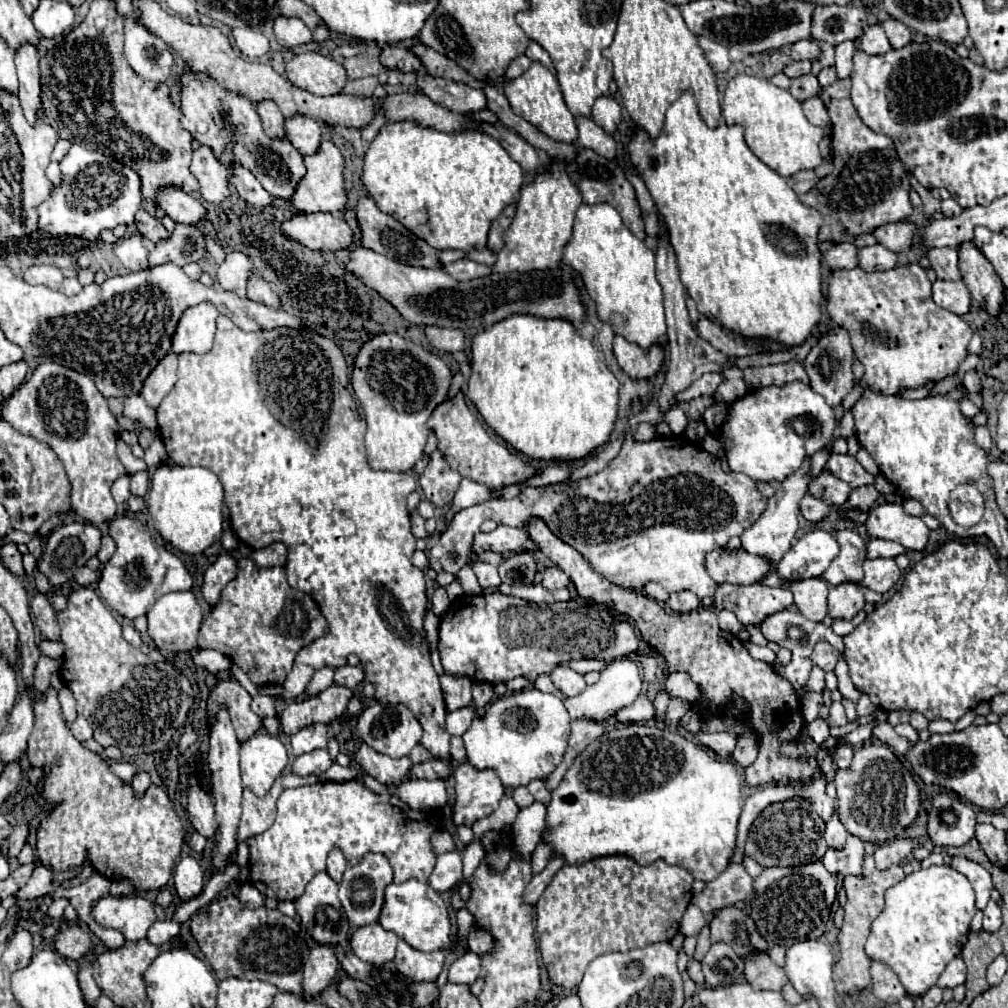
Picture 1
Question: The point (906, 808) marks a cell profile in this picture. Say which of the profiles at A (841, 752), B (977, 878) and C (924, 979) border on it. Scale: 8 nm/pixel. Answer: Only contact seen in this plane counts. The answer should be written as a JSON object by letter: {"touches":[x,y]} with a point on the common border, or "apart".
{"A":{"touches":[851,761]},"B":"apart","C":"apart"}

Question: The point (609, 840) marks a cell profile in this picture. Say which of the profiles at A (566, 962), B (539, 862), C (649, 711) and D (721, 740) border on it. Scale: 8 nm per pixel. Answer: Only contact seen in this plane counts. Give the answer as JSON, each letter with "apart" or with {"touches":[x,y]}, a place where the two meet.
{"A":{"touches":[636,861]},"B":{"touches":[549,844]},"C":{"touches":[637,723]},"D":{"touches":[710,749]}}

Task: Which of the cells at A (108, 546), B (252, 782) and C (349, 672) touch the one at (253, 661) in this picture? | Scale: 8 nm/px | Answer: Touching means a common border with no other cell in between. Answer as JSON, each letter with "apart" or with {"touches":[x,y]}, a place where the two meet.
{"A":"apart","B":"apart","C":"apart"}

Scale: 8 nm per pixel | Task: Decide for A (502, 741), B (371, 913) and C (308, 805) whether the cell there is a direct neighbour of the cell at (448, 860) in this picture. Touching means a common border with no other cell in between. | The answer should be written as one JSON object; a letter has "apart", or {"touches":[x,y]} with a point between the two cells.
{"A":"apart","B":"apart","C":{"touches":[433,868]}}

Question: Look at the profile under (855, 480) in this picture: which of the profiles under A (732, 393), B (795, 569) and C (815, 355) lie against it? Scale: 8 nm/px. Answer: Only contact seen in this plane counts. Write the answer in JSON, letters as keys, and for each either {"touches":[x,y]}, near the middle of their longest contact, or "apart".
{"A":"apart","B":"apart","C":"apart"}

